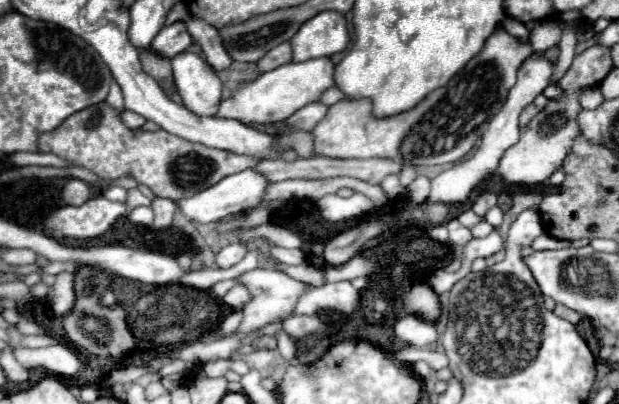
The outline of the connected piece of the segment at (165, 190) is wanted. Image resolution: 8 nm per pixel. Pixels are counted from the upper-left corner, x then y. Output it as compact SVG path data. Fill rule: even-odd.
M106 102L72 114L58 128L40 134L36 144L38 152L52 152L60 158L74 162L76 166L92 170L100 178L112 180L130 174L136 178L138 184L144 184L158 196L170 200L190 198L218 184L222 178L230 174L254 168L262 160L258 156L234 154L218 148L208 148L204 144L194 144L166 130L134 134L130 128L122 124L120 112L110 108L110 104Z

